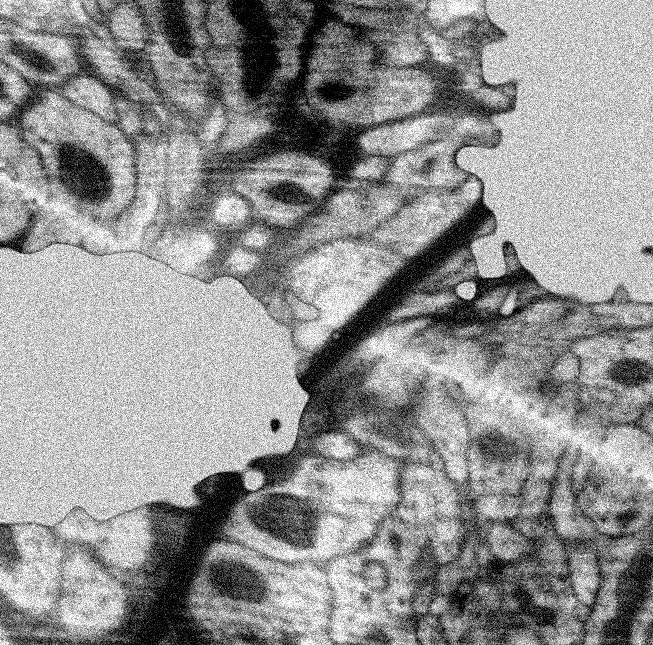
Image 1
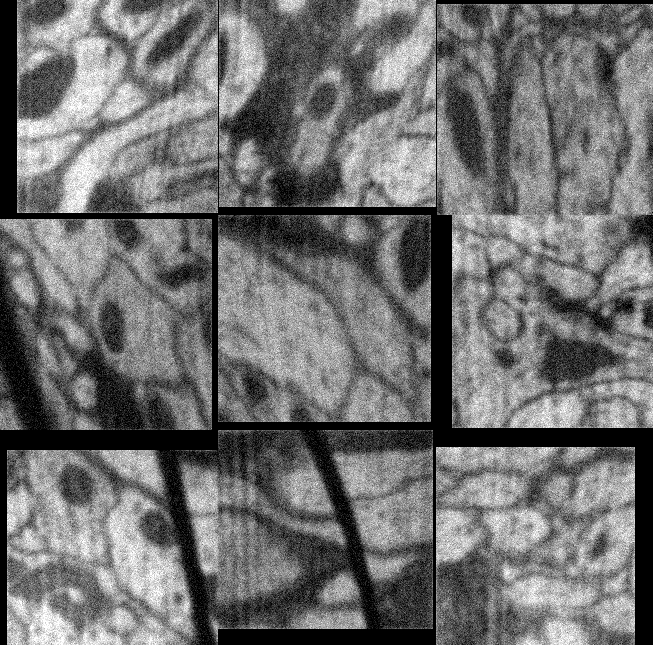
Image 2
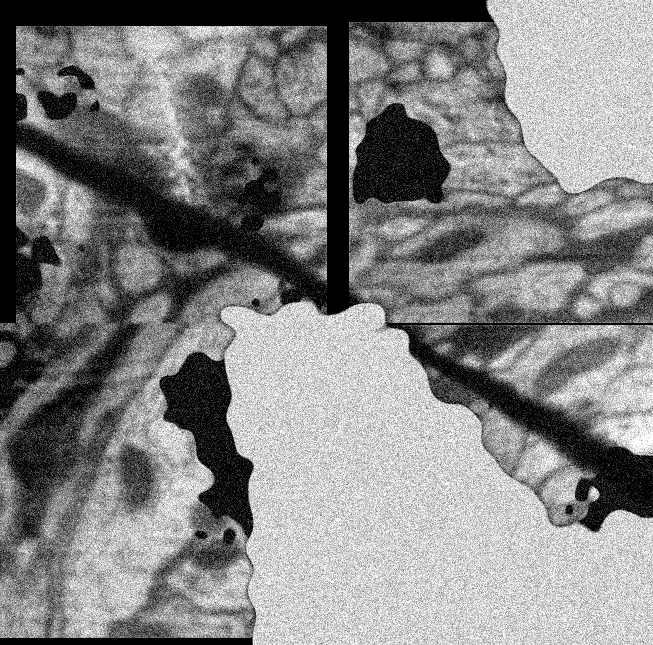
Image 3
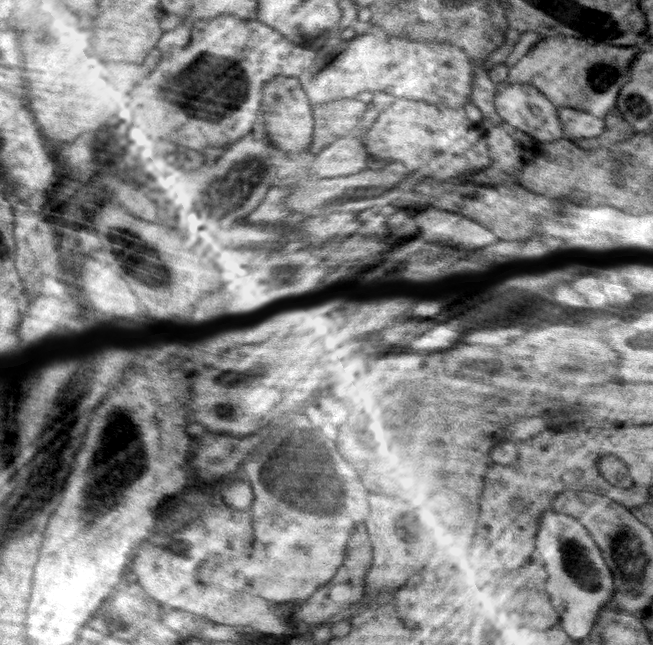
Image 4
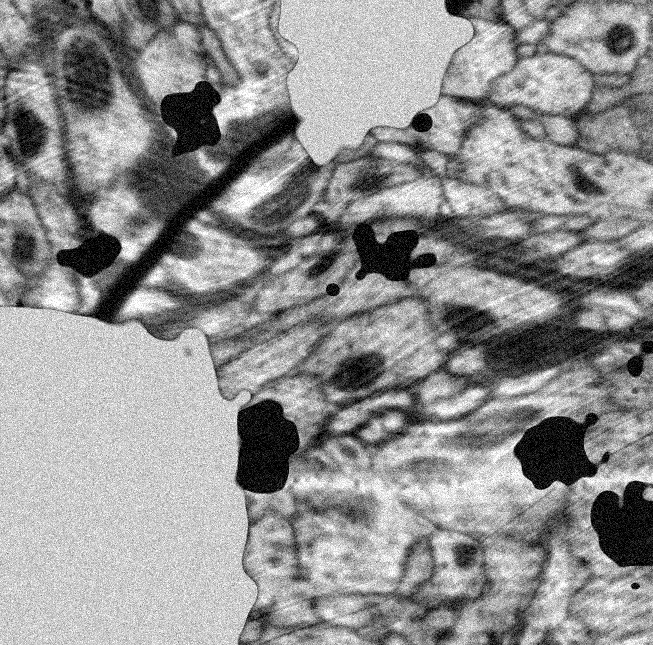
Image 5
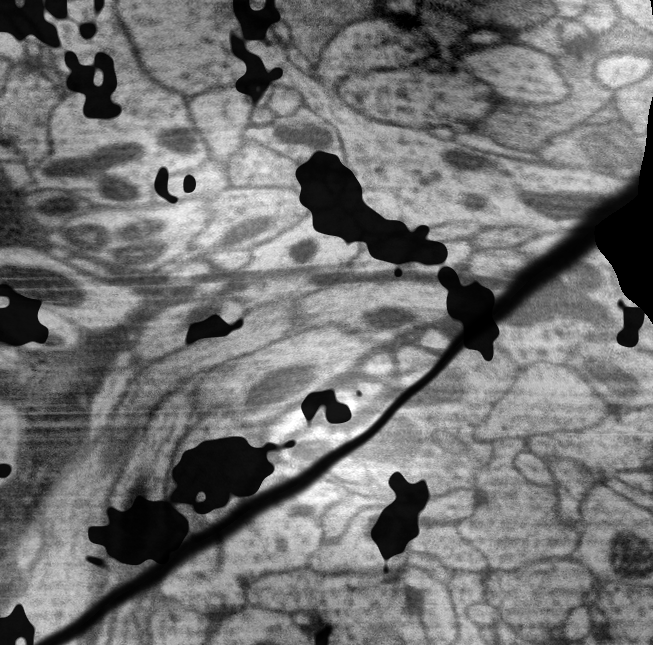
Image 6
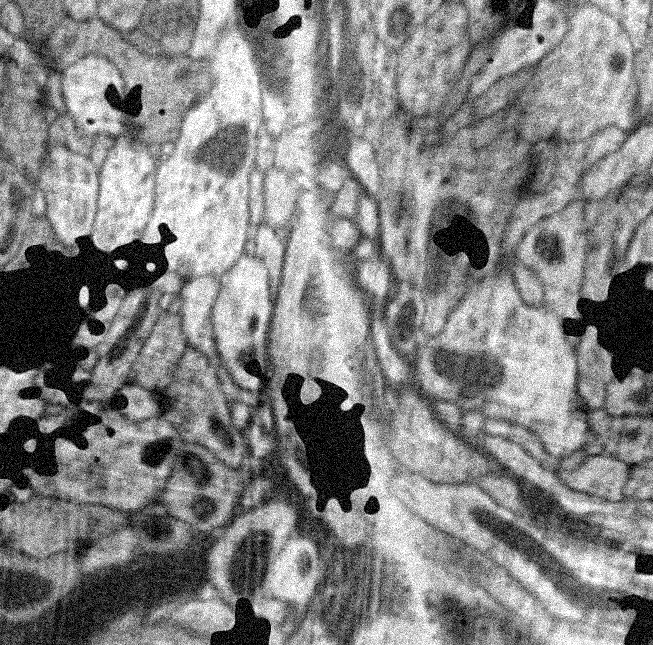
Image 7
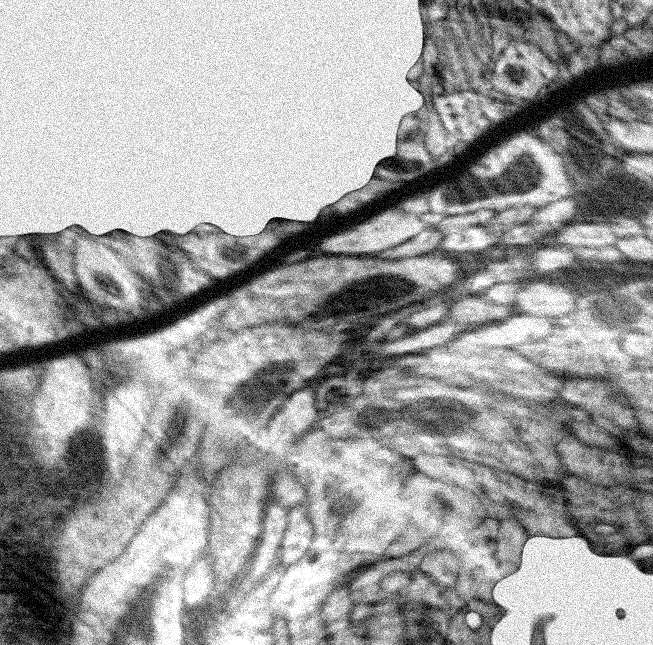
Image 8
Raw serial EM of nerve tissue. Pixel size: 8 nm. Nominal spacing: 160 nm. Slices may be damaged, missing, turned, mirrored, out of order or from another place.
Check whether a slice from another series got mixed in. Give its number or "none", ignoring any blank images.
none

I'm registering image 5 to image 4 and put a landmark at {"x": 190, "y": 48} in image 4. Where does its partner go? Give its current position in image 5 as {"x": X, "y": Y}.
{"x": 248, "y": 97}

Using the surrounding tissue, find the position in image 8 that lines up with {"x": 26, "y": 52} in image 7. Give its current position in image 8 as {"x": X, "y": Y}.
{"x": 599, "y": 42}

